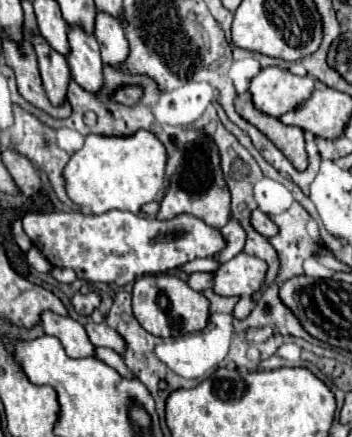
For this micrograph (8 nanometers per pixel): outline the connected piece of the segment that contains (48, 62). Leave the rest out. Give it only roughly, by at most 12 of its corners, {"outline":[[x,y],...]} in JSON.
{"outline":[[40,35],[34,37],[46,95],[66,101],[68,63]]}

